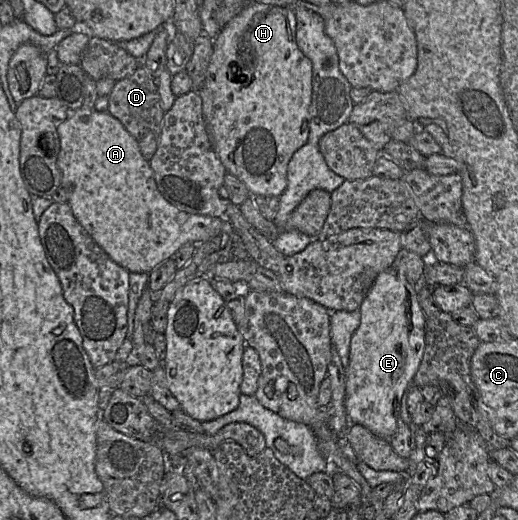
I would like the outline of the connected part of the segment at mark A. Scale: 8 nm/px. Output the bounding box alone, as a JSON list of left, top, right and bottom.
[57,106,225,274]

